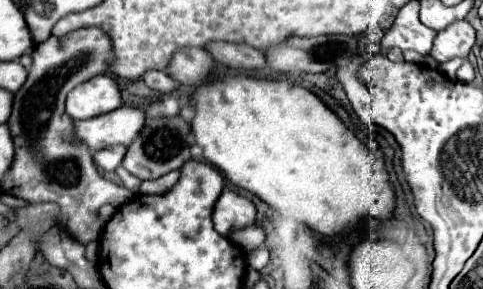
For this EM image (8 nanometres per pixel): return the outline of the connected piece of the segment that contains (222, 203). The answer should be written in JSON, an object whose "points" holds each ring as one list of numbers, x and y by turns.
{"points":[[224,187,222,195,218,197,214,211,212,211,212,221,214,229,228,237,234,229,242,229,252,225,256,219,256,207,250,199,238,195,236,191]]}

